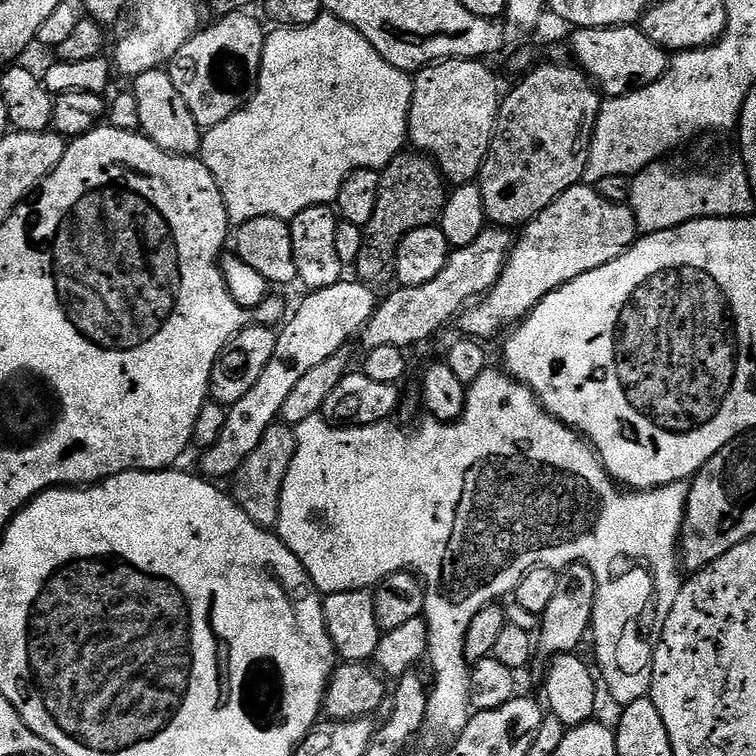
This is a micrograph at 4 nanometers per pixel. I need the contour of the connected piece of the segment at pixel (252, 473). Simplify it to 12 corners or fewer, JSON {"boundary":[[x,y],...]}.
{"boundary":[[272,424],[231,477],[230,495],[275,529],[296,433]]}

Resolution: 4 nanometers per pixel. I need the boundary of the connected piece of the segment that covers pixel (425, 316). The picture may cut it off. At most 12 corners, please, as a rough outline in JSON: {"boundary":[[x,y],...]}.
{"boundary":[[485,227],[422,286],[393,287],[361,349],[426,343],[498,282],[513,243]]}

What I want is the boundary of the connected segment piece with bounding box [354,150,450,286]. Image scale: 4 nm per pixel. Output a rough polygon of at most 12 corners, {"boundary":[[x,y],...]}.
{"boundary":[[405,150],[380,172],[355,275],[391,281],[412,228],[449,195],[432,157]]}

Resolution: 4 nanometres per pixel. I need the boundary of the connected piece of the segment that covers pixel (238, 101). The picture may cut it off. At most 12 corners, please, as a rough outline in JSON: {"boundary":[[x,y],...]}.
{"boundary":[[244,10],[166,65],[202,130],[256,90],[266,28]]}

